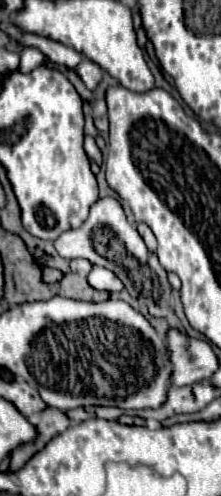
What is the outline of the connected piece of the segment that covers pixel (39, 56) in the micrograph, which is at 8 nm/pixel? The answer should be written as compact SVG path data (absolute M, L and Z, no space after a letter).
M27 46L21 52L21 72L31 72L33 68L37 68L39 64L43 64L43 52L39 48Z

